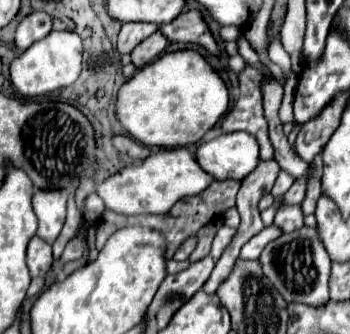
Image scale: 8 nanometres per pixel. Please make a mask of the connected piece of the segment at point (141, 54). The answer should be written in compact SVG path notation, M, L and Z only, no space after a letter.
M156 30L152 36L148 36L146 40L142 40L134 50L132 50L132 62L136 64L136 68L142 68L146 64L150 64L154 58L158 58L160 54L164 54L166 46L170 44L168 38L164 38L164 34L160 34L160 30Z

